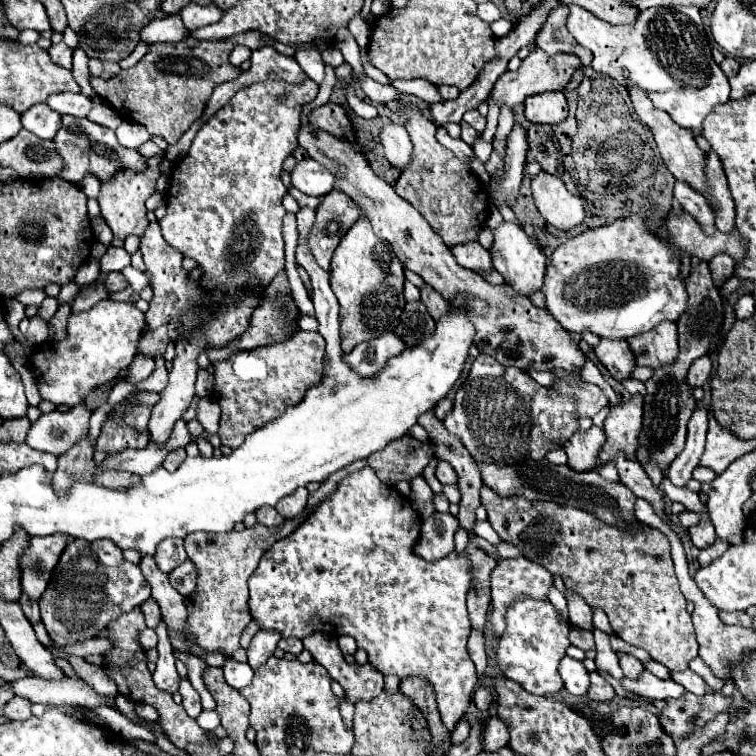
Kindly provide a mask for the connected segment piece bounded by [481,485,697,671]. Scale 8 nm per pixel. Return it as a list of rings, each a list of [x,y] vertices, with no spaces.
[[[487,485],[481,487],[481,505],[487,509],[487,521],[505,543],[515,545],[525,559],[533,563],[537,561],[551,575],[561,577],[565,587],[583,597],[591,609],[605,611],[613,633],[625,643],[645,649],[655,661],[663,663],[669,671],[685,671],[689,667],[689,661],[697,657],[693,623],[691,615],[685,609],[687,601],[677,585],[669,539],[659,529],[643,527],[637,533],[629,533],[617,525],[605,525],[601,519],[597,519],[585,509],[545,501],[527,501],[521,497],[503,499]]]

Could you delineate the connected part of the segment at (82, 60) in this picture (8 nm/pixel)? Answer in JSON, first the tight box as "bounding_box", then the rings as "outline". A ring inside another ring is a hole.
{"bounding_box":[72,48,97,98],"outline":[[[77,48],[73,52],[73,63],[72,63],[72,75],[75,81],[81,88],[81,93],[83,95],[89,95],[89,97],[93,98],[97,94],[93,91],[92,87],[89,83],[89,69],[88,62],[89,57],[87,54],[81,49]]]}

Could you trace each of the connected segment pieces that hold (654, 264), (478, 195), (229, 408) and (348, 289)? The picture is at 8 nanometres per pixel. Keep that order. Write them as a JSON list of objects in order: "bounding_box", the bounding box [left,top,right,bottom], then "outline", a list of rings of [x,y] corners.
[{"bounding_box":[543,213,687,339],"outline":[[[629,213],[609,225],[575,235],[559,245],[553,255],[555,265],[547,265],[543,283],[547,311],[571,333],[591,331],[605,339],[629,339],[651,331],[661,321],[675,323],[685,313],[687,291],[681,281],[681,263],[667,241],[647,227],[647,219],[641,213]]]},{"bounding_box":[395,105,489,245],"outline":[[[405,105],[405,113],[409,117],[405,129],[413,141],[413,161],[409,161],[409,169],[403,169],[395,183],[397,195],[409,201],[427,219],[433,231],[443,237],[445,245],[477,241],[481,227],[485,227],[489,217],[487,185],[435,139],[437,127],[425,115],[421,115],[417,107]]]},{"bounding_box":[213,331,325,449],"outline":[[[299,331],[291,341],[271,347],[241,351],[225,361],[215,361],[213,391],[221,407],[219,439],[221,445],[237,449],[249,433],[261,425],[275,421],[287,407],[301,403],[307,389],[323,379],[325,339],[313,331]]]},{"bounding_box":[331,217,405,353],"outline":[[[361,217],[341,239],[331,259],[331,289],[341,305],[341,349],[351,353],[355,345],[385,335],[397,327],[405,307],[403,265],[389,243],[375,237],[367,217]]]}]

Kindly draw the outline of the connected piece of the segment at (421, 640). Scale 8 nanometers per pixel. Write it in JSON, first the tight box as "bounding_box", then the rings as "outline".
{"bounding_box":[249,467,479,733],"outline":[[[363,467],[351,473],[289,537],[275,541],[265,551],[257,571],[249,577],[249,613],[259,623],[259,629],[279,631],[283,639],[305,639],[315,631],[335,637],[349,635],[357,641],[359,649],[367,651],[369,663],[383,675],[425,679],[437,697],[441,721],[451,733],[467,711],[479,681],[467,653],[471,623],[465,597],[471,587],[471,565],[465,553],[451,553],[435,563],[427,563],[415,555],[413,547],[419,539],[419,523],[421,519],[409,497],[383,485],[373,469]]]}

